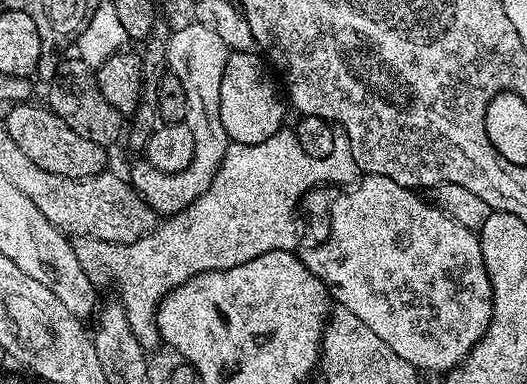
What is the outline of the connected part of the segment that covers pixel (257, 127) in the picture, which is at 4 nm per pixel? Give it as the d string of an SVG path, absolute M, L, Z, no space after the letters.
M250 51L231 52L226 61L226 73L222 73L220 94L220 116L229 140L246 145L266 141L266 137L285 126L284 107L286 108L285 96L269 64L259 54Z

